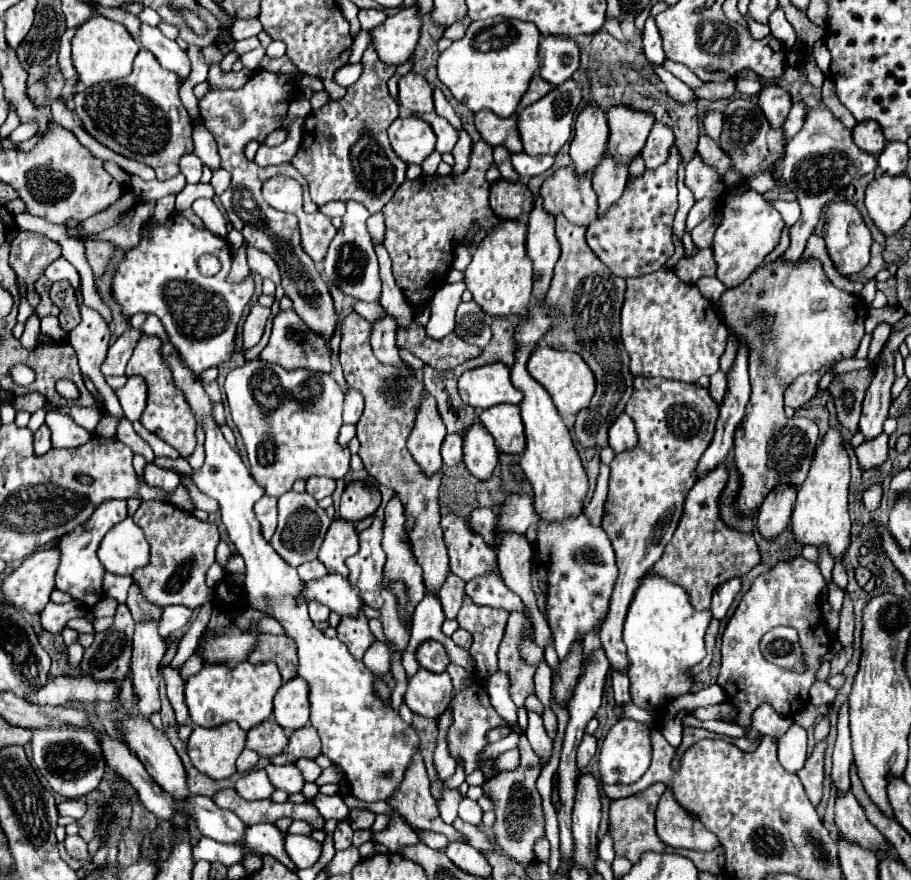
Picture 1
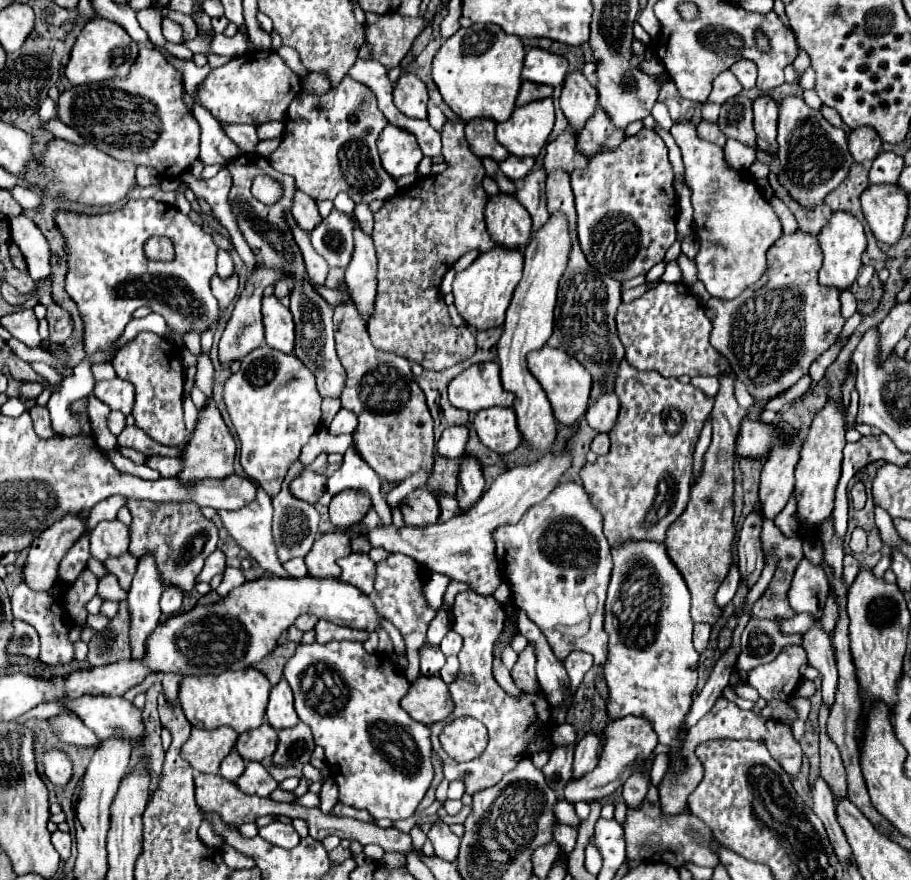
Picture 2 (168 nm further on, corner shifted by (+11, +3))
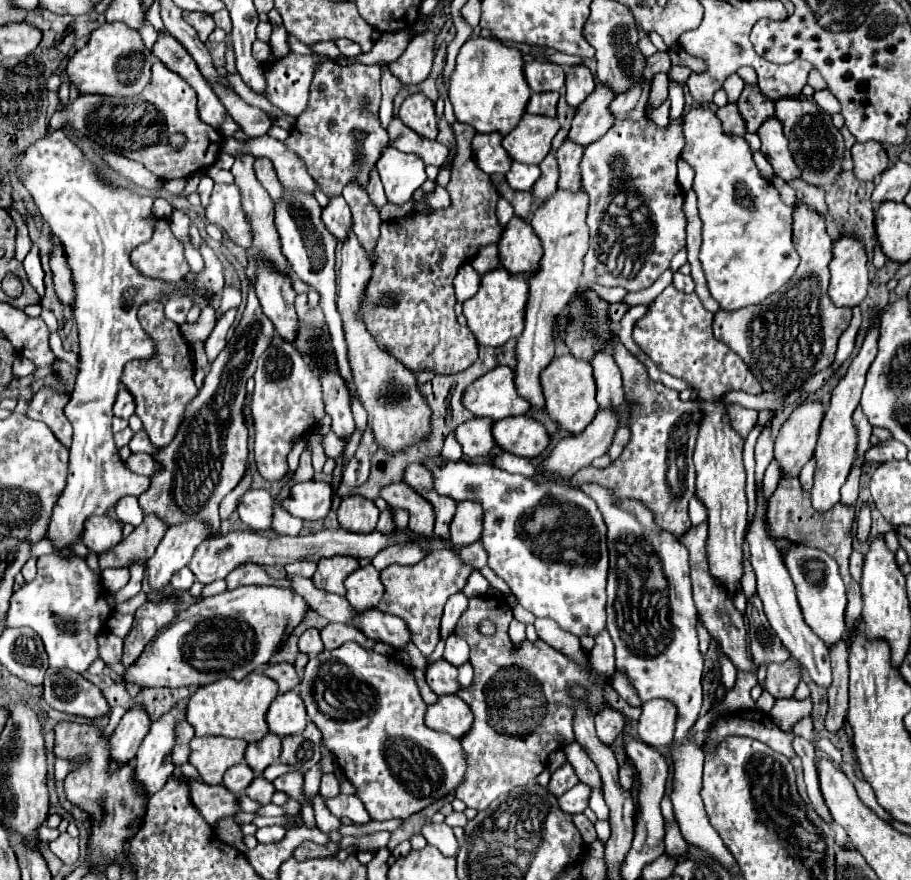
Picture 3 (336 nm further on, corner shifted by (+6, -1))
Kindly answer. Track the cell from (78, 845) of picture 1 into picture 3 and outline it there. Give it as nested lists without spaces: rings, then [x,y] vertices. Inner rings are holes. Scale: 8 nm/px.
[[[60,834],[54,842],[50,842],[50,850],[64,862],[74,864],[78,860],[78,838],[72,838],[70,834]]]

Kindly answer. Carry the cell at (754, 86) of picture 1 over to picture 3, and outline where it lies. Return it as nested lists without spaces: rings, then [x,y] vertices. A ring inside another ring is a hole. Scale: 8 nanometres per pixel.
[[[732,74],[730,78],[726,78],[722,88],[724,88],[726,96],[728,96],[728,102],[738,102],[738,98],[740,98],[740,94],[744,90],[744,82],[742,82],[742,78],[738,74]]]

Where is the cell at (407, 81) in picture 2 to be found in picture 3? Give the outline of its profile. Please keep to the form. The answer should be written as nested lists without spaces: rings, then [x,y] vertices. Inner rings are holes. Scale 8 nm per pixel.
[[[414,92],[402,102],[400,120],[424,138],[438,136],[438,118],[434,114],[434,104],[422,92]]]

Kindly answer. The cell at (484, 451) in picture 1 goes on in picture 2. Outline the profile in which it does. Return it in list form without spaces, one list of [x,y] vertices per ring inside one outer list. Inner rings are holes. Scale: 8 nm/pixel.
[[[465,454],[463,464],[461,464],[461,474],[459,474],[459,486],[457,486],[457,504],[461,512],[471,510],[477,500],[481,498],[485,490],[485,480],[481,472],[481,464],[473,454]]]

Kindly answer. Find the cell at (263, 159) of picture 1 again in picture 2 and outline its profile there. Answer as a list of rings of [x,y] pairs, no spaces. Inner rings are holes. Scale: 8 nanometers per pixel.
[[[223,124],[223,132],[241,146],[243,152],[255,152],[255,146],[259,143],[256,127],[251,124]]]

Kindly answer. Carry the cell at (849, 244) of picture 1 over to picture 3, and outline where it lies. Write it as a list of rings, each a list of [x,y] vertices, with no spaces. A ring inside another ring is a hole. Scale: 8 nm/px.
[[[840,234],[832,246],[828,296],[836,306],[858,306],[868,290],[868,256],[860,238]]]

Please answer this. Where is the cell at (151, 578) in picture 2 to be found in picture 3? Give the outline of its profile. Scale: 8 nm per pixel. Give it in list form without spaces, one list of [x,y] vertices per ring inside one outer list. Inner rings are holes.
[[[184,522],[170,528],[144,568],[150,590],[162,594],[172,576],[190,564],[194,550],[208,536],[210,528],[202,522]]]

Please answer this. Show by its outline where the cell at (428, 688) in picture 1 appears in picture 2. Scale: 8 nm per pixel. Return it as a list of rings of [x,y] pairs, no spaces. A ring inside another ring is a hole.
[[[419,676],[419,680],[411,684],[409,694],[401,700],[401,706],[411,714],[411,718],[427,726],[445,720],[453,712],[453,700],[449,698],[449,688],[439,676]]]

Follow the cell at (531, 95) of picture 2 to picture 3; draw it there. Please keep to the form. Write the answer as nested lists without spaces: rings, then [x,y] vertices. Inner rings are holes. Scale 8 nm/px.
[[[532,94],[526,112],[556,116],[556,102],[558,102],[558,94]]]

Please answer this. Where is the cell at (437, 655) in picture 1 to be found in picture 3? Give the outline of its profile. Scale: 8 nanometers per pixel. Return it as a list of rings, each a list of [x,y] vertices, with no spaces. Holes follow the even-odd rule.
[[[444,658],[430,662],[430,666],[426,668],[426,682],[432,686],[432,690],[438,696],[456,692],[460,688],[456,682],[456,676],[458,676],[458,670],[450,666],[450,662],[446,662]]]

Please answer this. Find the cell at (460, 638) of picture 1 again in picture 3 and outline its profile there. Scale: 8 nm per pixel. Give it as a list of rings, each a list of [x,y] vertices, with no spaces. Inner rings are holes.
[[[452,634],[448,640],[446,640],[446,650],[444,650],[444,658],[450,662],[450,664],[464,664],[468,662],[470,657],[470,647],[467,642],[464,642],[462,638],[458,638],[456,634]]]

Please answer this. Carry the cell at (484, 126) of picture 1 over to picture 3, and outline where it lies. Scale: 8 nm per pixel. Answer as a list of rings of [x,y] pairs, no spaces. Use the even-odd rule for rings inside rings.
[[[476,134],[472,140],[476,164],[486,174],[506,174],[512,158],[502,148],[502,134]]]

